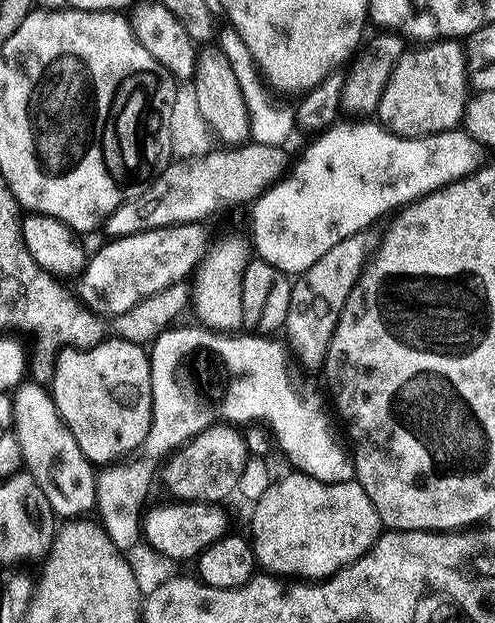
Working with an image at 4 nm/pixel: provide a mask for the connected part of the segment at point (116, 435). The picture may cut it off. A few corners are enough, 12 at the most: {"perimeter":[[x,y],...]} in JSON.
{"perimeter":[[63,347],[52,394],[91,464],[137,452],[147,348]]}

